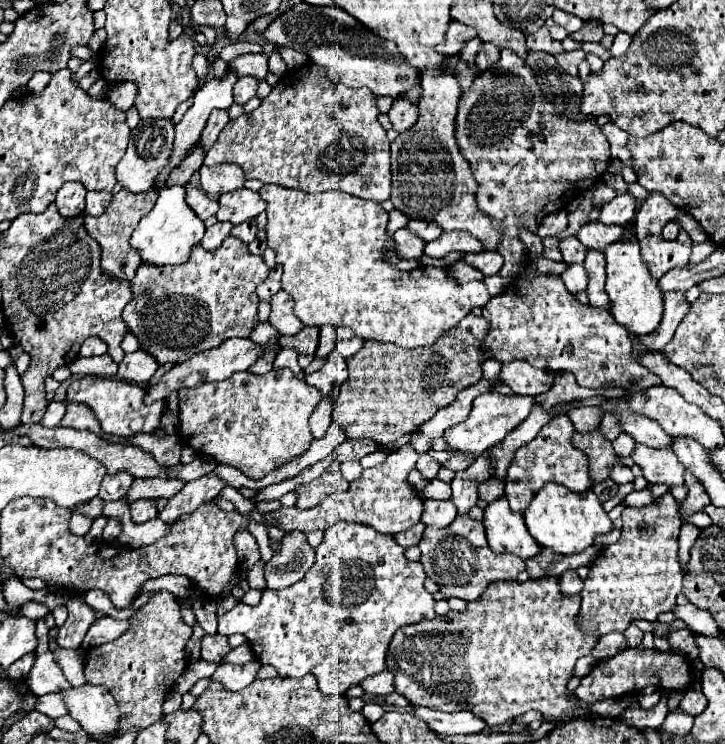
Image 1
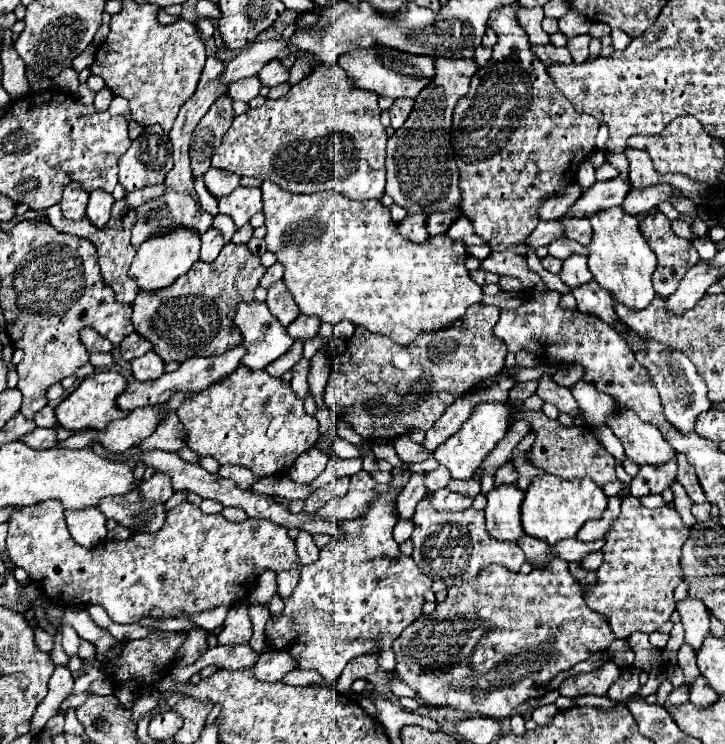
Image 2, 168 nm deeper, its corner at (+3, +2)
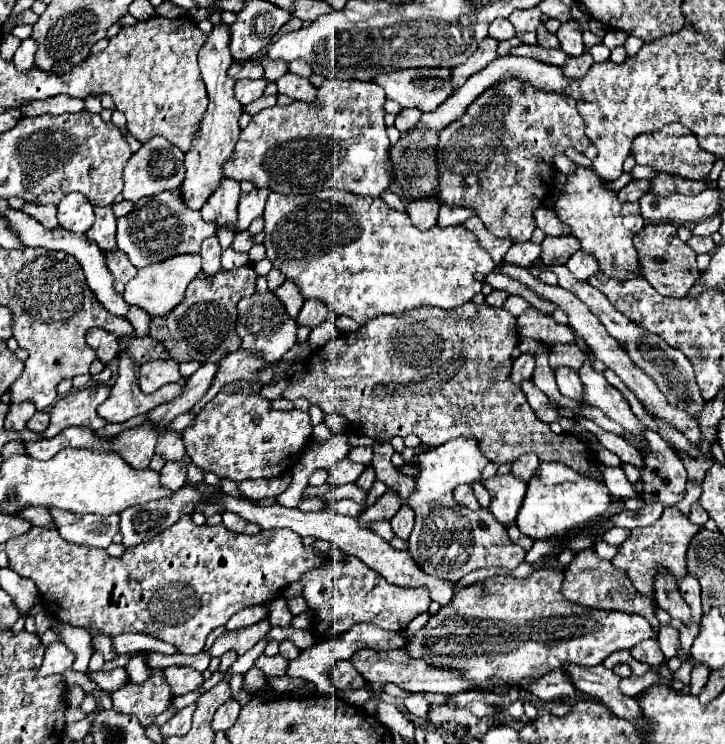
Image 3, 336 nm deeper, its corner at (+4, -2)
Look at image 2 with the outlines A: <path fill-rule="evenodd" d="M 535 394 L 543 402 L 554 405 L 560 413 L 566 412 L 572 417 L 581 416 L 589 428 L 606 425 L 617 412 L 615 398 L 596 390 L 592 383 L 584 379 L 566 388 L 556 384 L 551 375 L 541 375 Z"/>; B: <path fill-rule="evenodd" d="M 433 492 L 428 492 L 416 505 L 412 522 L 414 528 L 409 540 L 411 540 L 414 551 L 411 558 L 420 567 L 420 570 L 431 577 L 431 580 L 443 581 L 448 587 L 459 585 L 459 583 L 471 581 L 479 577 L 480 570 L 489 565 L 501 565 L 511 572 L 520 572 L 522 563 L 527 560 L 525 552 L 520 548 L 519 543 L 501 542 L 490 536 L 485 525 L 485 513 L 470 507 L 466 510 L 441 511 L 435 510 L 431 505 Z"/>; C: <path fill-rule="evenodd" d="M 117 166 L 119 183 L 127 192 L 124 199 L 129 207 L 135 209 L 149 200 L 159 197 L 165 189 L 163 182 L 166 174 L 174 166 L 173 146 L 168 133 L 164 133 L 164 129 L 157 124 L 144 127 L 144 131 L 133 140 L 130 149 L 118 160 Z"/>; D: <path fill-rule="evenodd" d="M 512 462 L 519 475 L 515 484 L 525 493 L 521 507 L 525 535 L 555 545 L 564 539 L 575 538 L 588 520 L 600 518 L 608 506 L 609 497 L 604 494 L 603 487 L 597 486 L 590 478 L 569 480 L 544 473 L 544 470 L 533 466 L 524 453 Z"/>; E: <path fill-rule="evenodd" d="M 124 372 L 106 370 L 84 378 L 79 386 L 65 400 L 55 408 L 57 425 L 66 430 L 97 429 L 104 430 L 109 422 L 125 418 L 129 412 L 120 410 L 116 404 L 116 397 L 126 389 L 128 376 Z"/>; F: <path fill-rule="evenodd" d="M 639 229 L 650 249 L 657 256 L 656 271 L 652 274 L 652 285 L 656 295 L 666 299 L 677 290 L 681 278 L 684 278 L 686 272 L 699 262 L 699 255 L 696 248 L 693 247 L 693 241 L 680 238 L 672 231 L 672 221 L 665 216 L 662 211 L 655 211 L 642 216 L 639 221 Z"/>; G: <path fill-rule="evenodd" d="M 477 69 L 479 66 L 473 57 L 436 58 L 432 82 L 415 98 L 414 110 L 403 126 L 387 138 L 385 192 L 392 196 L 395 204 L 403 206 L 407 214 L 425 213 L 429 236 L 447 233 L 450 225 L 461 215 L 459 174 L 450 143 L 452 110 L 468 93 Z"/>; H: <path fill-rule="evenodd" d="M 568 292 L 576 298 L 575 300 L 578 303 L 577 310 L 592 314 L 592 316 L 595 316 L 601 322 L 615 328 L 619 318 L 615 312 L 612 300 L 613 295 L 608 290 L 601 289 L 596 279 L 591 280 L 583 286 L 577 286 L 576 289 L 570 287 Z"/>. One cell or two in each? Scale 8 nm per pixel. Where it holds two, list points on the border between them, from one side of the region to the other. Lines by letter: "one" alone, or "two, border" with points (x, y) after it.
A: two, border (569, 387), (575, 401), (581, 415)
B: one
C: two, border (162, 184), (145, 186), (127, 192)
D: two, border (545, 473), (536, 476), (529, 483), (525, 492)
E: one
F: one
G: two, border (458, 209), (456, 208), (448, 212), (432, 212), (426, 216)
H: one

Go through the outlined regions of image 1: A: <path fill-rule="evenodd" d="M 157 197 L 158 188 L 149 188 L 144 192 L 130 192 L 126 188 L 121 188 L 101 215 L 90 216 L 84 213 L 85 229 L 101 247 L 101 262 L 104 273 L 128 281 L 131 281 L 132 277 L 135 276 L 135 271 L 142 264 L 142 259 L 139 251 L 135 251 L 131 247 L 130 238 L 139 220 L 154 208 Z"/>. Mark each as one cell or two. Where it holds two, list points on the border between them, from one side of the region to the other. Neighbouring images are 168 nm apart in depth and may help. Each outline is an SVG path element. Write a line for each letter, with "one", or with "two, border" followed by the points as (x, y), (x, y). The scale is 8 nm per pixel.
A: one

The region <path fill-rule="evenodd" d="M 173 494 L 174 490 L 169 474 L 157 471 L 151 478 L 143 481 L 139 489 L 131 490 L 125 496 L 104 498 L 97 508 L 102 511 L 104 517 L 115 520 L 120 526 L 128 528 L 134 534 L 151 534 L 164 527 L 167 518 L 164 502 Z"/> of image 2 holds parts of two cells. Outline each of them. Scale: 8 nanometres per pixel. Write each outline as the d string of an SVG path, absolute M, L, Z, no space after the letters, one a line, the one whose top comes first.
M158 471L139 486L139 492L147 502L166 502L174 494L168 473Z
M139 489L125 496L107 497L100 501L98 509L104 517L115 520L134 534L151 534L164 527L167 510L162 502L147 502Z

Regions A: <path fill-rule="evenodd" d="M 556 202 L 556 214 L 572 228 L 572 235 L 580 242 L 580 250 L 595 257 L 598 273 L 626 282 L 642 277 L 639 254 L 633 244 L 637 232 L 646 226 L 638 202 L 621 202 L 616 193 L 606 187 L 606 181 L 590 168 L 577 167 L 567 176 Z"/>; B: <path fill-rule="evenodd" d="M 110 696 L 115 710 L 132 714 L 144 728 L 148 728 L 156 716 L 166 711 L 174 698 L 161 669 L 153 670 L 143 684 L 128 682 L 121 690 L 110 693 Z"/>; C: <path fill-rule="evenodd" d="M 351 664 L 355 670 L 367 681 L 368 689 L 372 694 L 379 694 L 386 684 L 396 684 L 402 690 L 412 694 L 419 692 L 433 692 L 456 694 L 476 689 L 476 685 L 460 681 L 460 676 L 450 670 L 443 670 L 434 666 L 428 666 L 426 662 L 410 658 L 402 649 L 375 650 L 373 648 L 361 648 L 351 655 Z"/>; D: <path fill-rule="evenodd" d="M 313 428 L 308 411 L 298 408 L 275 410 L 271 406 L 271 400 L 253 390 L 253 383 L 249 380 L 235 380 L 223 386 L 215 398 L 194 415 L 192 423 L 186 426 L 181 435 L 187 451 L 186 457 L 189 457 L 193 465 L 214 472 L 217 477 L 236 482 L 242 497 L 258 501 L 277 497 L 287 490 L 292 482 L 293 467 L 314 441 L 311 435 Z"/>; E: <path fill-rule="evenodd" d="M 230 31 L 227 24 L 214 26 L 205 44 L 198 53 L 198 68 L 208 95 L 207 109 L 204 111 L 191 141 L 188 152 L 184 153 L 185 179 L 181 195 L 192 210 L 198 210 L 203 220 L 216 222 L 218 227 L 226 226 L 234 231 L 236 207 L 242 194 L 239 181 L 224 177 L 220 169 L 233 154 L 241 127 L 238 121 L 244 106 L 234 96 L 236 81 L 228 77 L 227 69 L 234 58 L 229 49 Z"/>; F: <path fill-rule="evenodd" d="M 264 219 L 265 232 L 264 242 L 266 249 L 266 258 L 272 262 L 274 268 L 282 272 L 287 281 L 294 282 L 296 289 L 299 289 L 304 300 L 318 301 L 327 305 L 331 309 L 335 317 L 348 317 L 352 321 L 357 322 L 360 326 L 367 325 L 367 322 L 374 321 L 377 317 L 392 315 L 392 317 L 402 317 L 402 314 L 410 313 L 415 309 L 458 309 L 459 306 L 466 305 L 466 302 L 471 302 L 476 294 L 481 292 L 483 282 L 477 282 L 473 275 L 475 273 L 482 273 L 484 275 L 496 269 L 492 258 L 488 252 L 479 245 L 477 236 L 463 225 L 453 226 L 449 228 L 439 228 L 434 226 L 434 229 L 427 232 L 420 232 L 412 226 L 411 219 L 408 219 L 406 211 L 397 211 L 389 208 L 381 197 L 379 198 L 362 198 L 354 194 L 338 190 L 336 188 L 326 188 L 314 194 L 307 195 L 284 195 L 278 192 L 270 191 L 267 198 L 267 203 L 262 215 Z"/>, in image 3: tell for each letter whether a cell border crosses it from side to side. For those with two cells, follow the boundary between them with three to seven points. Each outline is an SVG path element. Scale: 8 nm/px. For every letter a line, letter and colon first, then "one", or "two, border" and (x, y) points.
A: one
B: one
C: one
D: two, border (291, 473), (286, 472), (268, 478), (242, 479), (237, 483)
E: two, border (224, 177), (203, 202), (200, 211)
F: one

